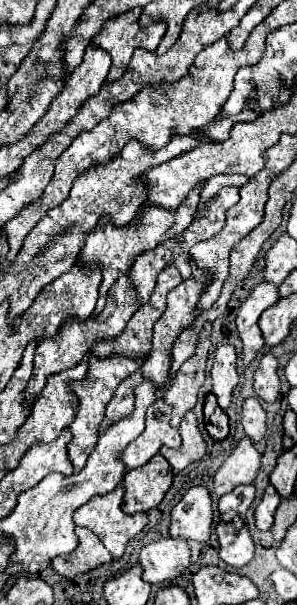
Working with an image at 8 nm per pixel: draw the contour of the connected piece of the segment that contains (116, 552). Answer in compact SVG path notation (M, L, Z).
M117 487L105 495L93 497L73 515L75 523L91 529L113 557L121 557L129 539L141 533L149 523L147 513L127 515L121 509L121 499L123 487Z

